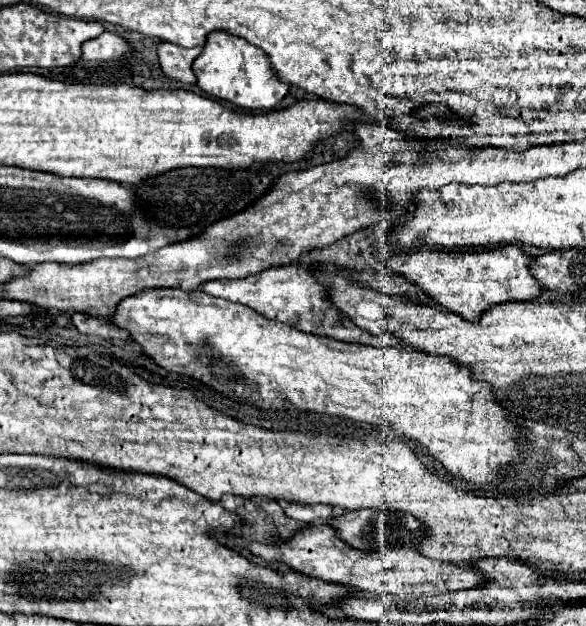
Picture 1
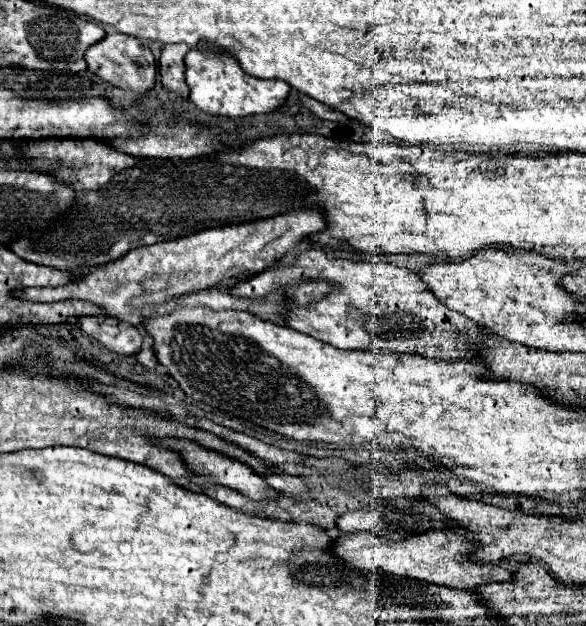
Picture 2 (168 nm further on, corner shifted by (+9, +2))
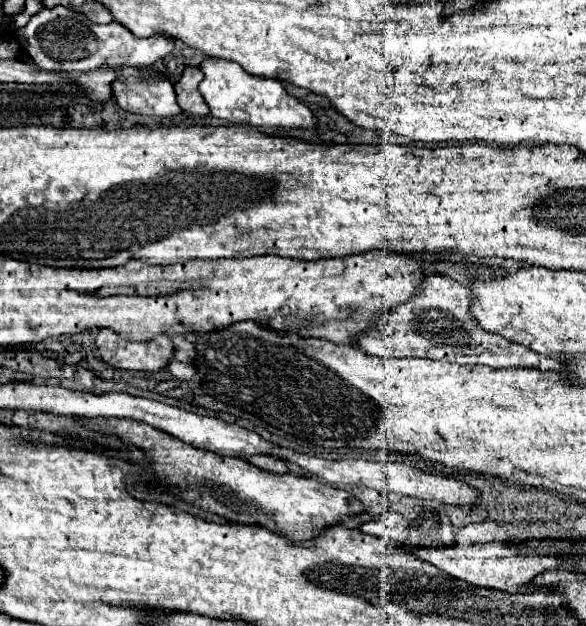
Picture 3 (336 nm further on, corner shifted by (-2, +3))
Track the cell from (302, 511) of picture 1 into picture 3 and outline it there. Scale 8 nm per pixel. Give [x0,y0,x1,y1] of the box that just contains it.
[249,455,289,475]

